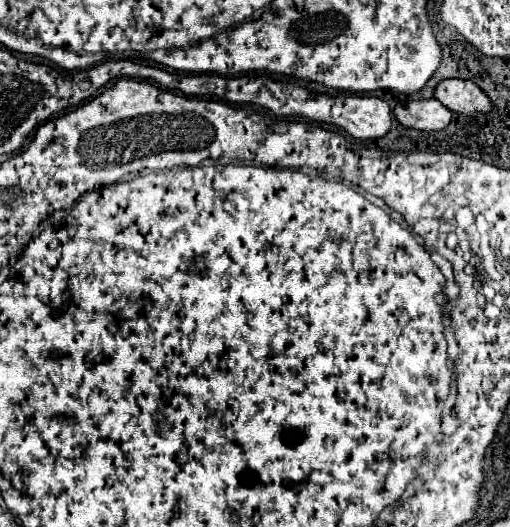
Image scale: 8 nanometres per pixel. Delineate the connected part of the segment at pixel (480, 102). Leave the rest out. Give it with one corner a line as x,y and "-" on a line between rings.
443,80
435,90
435,98
459,116
489,114
493,110
487,94
471,80

